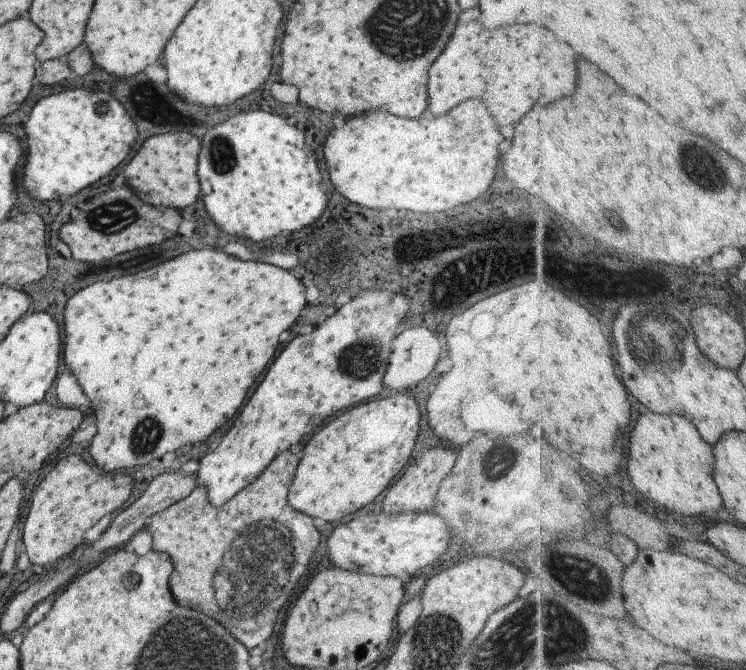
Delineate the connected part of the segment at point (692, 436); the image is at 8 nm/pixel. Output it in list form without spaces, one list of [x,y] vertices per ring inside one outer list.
[[[655,412],[643,414],[631,434],[629,472],[635,486],[647,498],[683,516],[698,516],[723,506],[720,490],[713,480],[713,448],[685,416],[663,416]]]

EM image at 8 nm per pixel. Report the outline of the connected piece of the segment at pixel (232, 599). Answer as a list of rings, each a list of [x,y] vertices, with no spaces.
[[[281,452],[279,456],[275,456],[275,460],[271,460],[271,464],[251,484],[239,489],[235,496],[232,496],[219,507],[210,505],[204,488],[197,485],[186,497],[170,504],[167,508],[156,512],[151,518],[148,518],[145,526],[152,536],[152,549],[164,552],[171,561],[172,571],[168,578],[168,587],[175,602],[181,606],[202,612],[205,616],[221,623],[227,629],[227,632],[230,632],[231,636],[234,636],[235,640],[238,640],[239,644],[244,645],[247,649],[263,644],[263,640],[267,640],[267,636],[275,636],[275,624],[279,626],[279,610],[287,608],[287,604],[291,604],[291,596],[295,596],[295,584],[299,584],[299,580],[303,580],[303,574],[307,572],[309,560],[313,556],[313,550],[317,548],[319,534],[313,528],[311,518],[291,510],[286,499],[295,464],[297,464],[297,458],[291,452]]]

